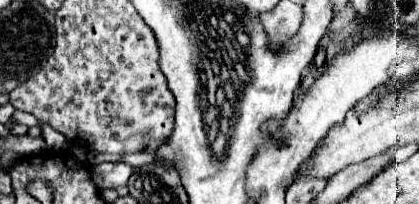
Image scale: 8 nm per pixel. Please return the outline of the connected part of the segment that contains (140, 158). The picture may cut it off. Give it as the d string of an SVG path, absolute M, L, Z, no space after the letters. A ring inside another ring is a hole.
M131 153L131 155L125 155L121 161L133 165L133 167L141 167L141 165L145 165L145 163L155 161L155 155L151 157L151 155L147 155L147 153Z

